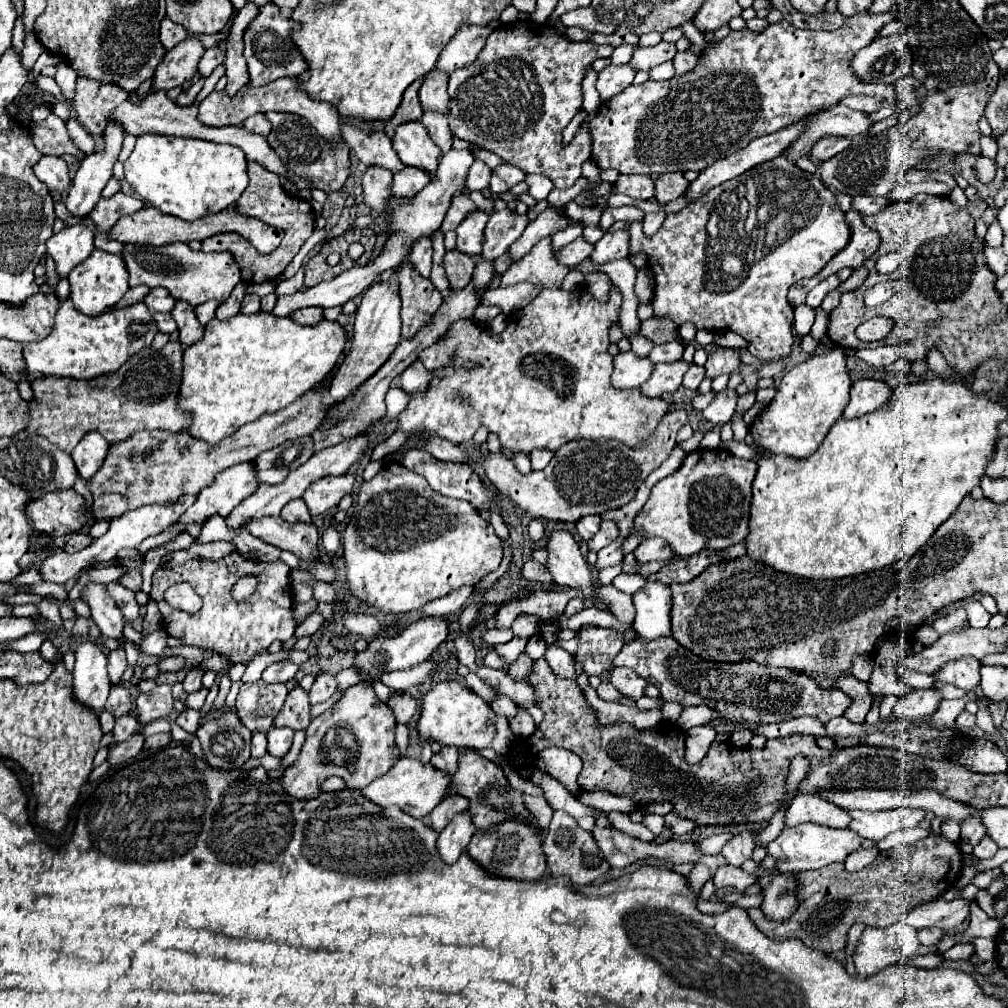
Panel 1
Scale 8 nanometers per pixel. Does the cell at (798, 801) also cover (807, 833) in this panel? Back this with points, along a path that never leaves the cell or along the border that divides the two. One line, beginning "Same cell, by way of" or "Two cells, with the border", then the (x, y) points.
Two cells, with the border (785, 827), (793, 828), (807, 823), (819, 824), (822, 826), (827, 826), (828, 828), (835, 829), (844, 829), (849, 827)

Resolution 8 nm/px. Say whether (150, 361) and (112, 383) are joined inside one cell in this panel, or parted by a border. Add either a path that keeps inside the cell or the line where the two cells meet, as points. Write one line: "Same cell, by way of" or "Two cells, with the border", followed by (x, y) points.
Same cell, by way of (130, 366)

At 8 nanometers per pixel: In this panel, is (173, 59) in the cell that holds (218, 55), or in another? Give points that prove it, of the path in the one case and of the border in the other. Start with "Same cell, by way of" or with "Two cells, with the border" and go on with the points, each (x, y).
Two cells, with the border (198, 76), (198, 64), (200, 58), (204, 55), (205, 49)

